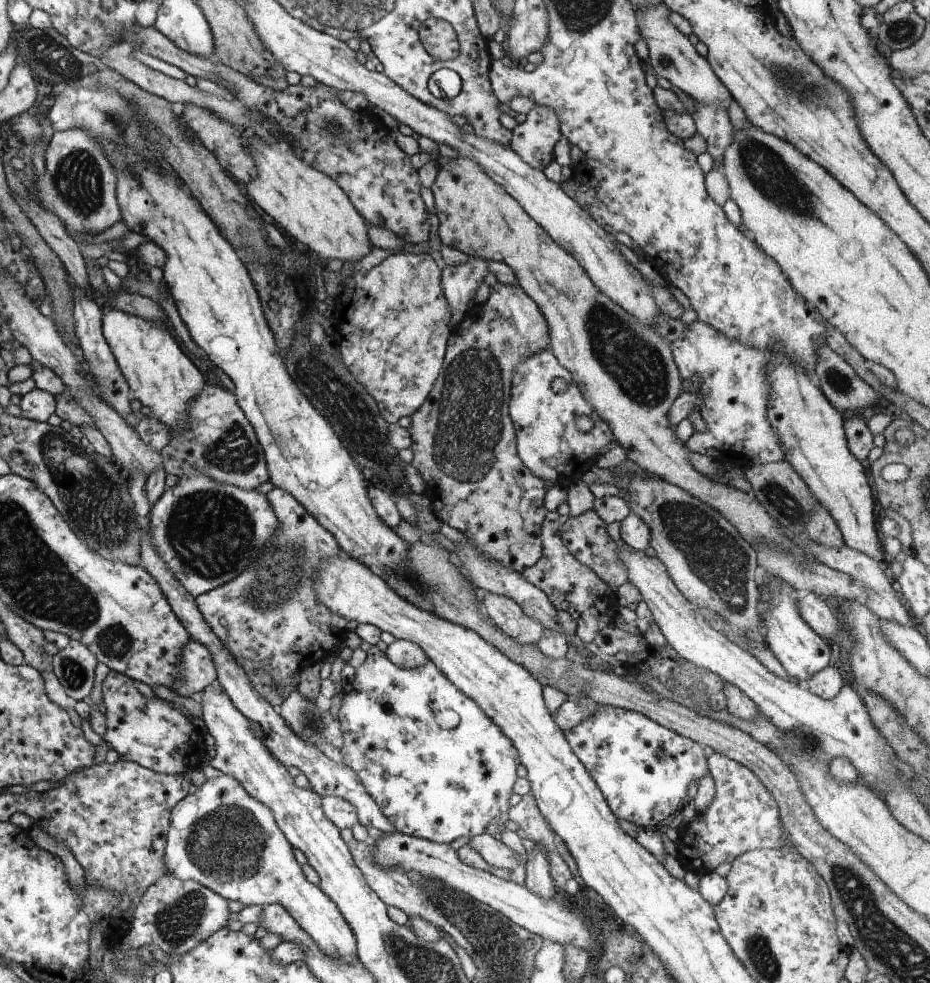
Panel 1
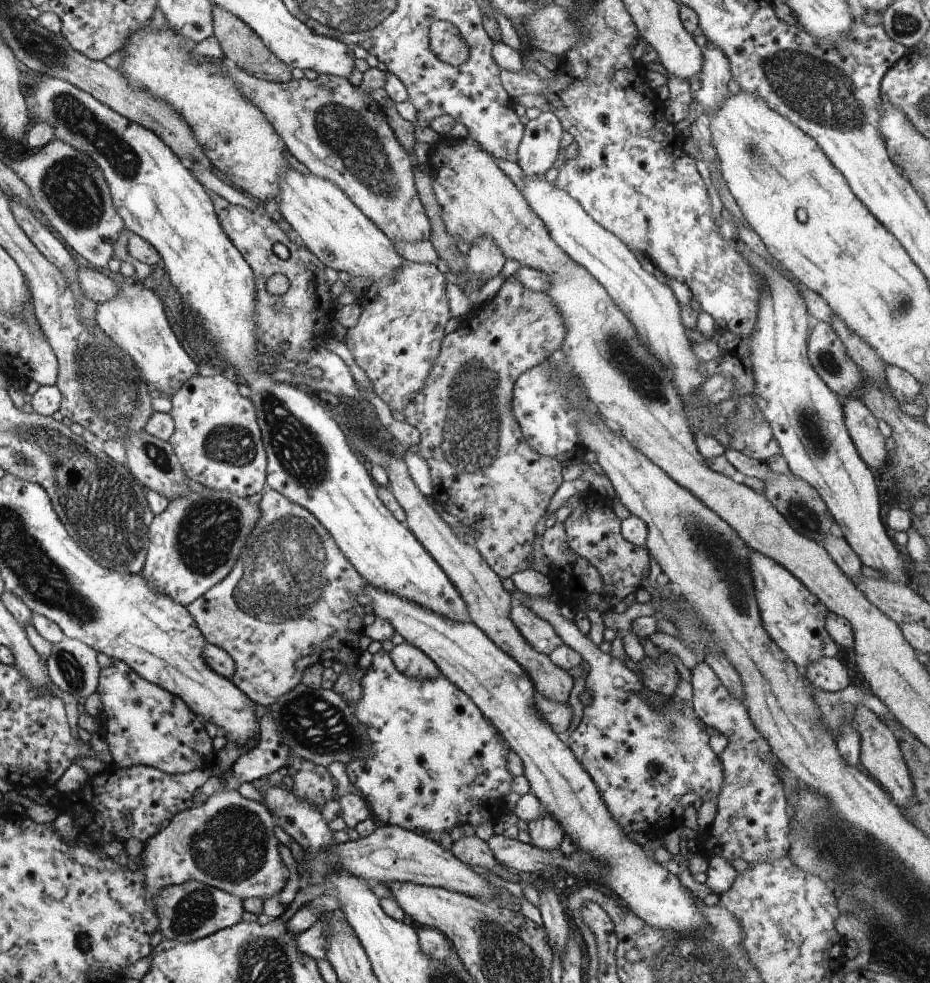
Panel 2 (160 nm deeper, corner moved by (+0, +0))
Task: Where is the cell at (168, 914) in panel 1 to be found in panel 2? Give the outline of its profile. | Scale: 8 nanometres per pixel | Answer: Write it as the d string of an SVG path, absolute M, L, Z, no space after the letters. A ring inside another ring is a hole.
M193 879L180 885L166 886L166 889L162 889L150 902L160 920L158 932L166 940L184 944L202 940L239 924L245 912L240 898Z

